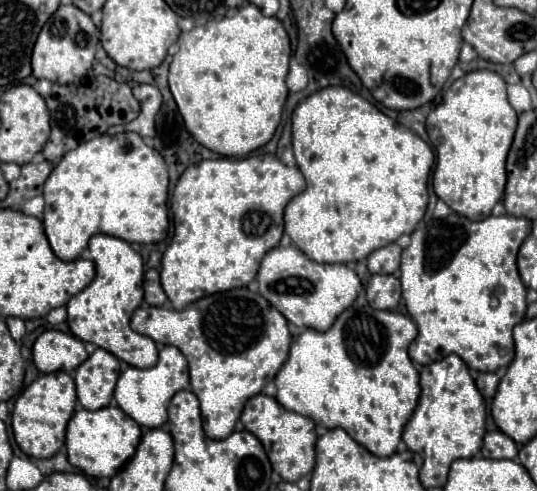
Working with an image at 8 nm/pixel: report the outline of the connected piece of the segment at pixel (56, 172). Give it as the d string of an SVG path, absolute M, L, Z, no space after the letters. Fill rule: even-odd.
M123 132L115 136L99 136L89 142L79 144L75 150L67 152L59 164L53 168L51 176L45 182L45 234L57 258L75 260L87 248L87 242L95 234L117 236L125 242L149 244L165 238L169 216L167 216L167 192L169 192L169 174L163 156L147 146L139 134Z

